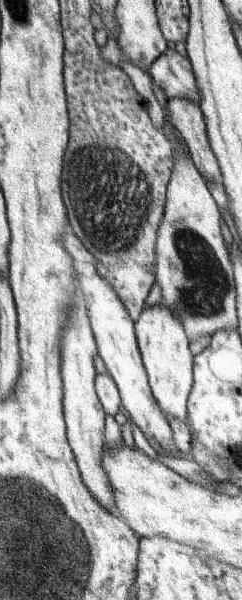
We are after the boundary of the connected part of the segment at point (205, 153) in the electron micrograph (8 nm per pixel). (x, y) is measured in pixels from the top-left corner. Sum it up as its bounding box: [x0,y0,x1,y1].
[165,99,220,183]

